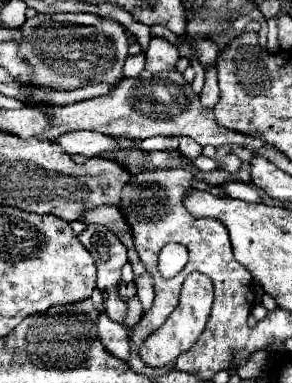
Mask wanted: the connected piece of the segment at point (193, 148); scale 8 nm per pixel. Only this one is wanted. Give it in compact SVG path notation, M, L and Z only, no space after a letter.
M180 138L178 150L180 150L186 158L190 158L190 160L194 160L198 154L202 154L202 146L200 146L198 142L190 140L190 138Z

